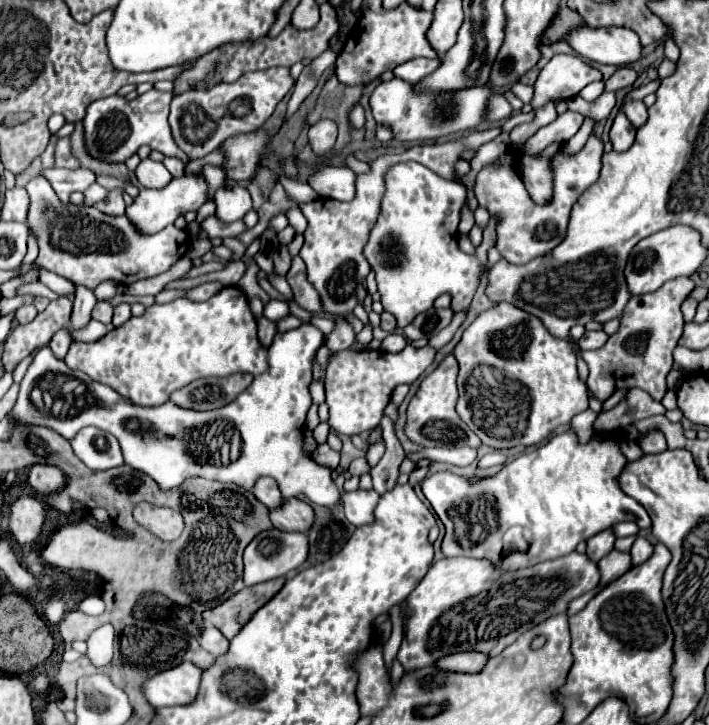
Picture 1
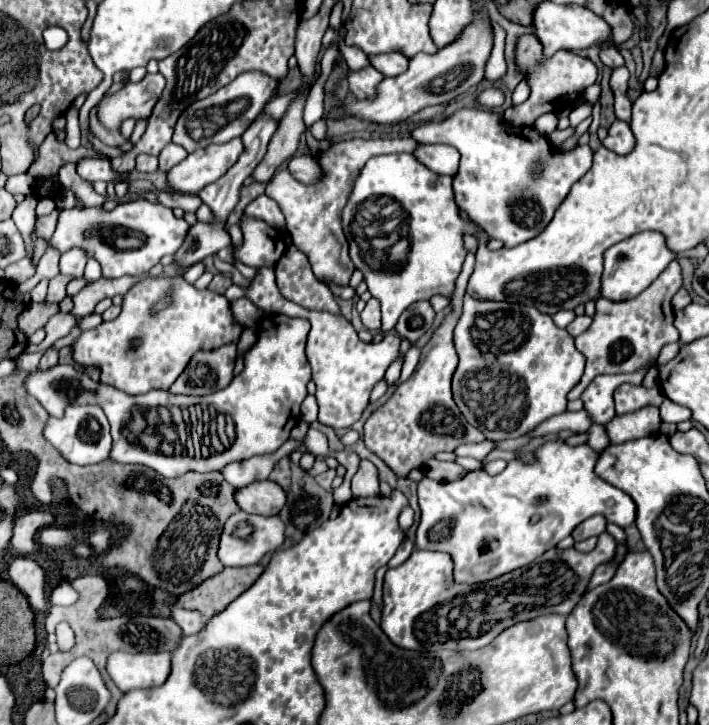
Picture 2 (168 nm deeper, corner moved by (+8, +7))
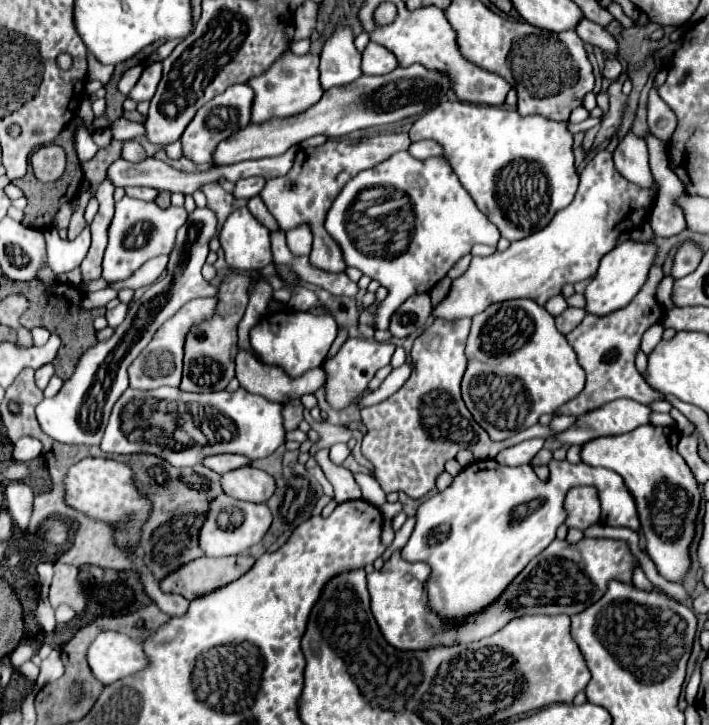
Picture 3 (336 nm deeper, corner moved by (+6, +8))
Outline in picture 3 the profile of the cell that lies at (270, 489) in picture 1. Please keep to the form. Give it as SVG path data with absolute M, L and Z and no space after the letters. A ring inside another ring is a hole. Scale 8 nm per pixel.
M212 455L206 457L204 465L220 475L224 475L226 471L234 471L238 467L248 467L252 465L252 459L246 459L244 455Z

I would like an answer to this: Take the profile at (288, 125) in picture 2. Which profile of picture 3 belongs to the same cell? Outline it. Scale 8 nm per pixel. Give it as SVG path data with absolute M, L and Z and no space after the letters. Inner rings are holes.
M246 177L246 179L240 179L234 187L234 195L236 197L244 197L244 199L250 199L250 197L256 197L262 187L266 185L266 179L262 177Z

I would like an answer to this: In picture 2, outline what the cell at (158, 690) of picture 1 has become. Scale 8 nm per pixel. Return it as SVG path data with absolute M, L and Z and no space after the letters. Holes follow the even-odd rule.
M116 650L108 656L106 672L122 692L160 686L170 672L170 654Z

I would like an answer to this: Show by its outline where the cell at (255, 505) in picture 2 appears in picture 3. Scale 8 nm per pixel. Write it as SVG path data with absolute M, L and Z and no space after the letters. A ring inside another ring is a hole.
M242 467L222 475L222 489L226 495L250 501L250 503L266 503L270 495L276 491L276 481L266 471L256 467Z

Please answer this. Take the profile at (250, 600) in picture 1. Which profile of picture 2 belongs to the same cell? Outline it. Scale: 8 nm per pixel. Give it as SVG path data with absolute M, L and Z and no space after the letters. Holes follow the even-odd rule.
M260 564L224 568L222 572L206 578L196 588L180 594L176 604L180 604L182 608L192 608L208 620L208 616L224 610L236 596L240 596L240 592L248 590L250 584L258 580L262 570L264 568Z

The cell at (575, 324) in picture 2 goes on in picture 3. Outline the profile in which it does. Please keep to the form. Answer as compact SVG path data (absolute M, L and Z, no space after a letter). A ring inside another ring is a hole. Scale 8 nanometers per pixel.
M568 307L562 315L556 317L556 327L560 333L568 335L574 327L578 327L578 323L582 323L582 319L586 317L584 309L576 309L576 307Z

